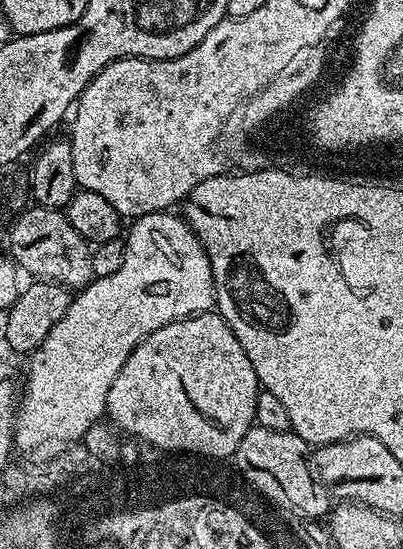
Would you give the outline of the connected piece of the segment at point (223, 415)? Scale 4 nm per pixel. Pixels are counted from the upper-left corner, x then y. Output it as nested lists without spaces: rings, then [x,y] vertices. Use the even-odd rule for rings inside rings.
[[[211,310],[160,326],[160,330],[145,336],[130,351],[128,362],[124,362],[118,377],[112,382],[112,390],[108,390],[106,416],[114,419],[113,423],[127,437],[137,438],[154,449],[170,454],[189,453],[199,458],[230,458],[236,446],[240,446],[240,438],[244,438],[254,424],[254,403],[259,391],[256,370],[252,370],[244,346],[240,346],[224,318]]]

